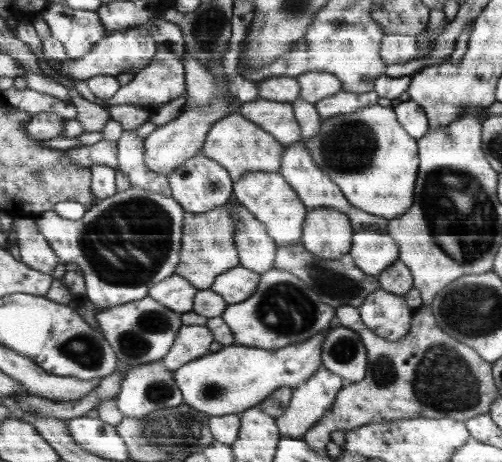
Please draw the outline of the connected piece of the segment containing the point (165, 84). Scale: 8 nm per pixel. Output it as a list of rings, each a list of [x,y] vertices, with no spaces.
[[[166,45],[157,46],[152,62],[136,73],[130,80],[130,83],[122,85],[118,93],[110,99],[100,99],[100,97],[96,97],[94,93],[90,91],[88,85],[86,85],[87,81],[72,79],[72,82],[74,83],[75,89],[83,98],[92,103],[96,103],[99,106],[137,105],[151,112],[180,97],[180,95],[183,95],[184,91],[187,89],[184,60],[181,56],[176,55],[169,47],[166,47]]]

